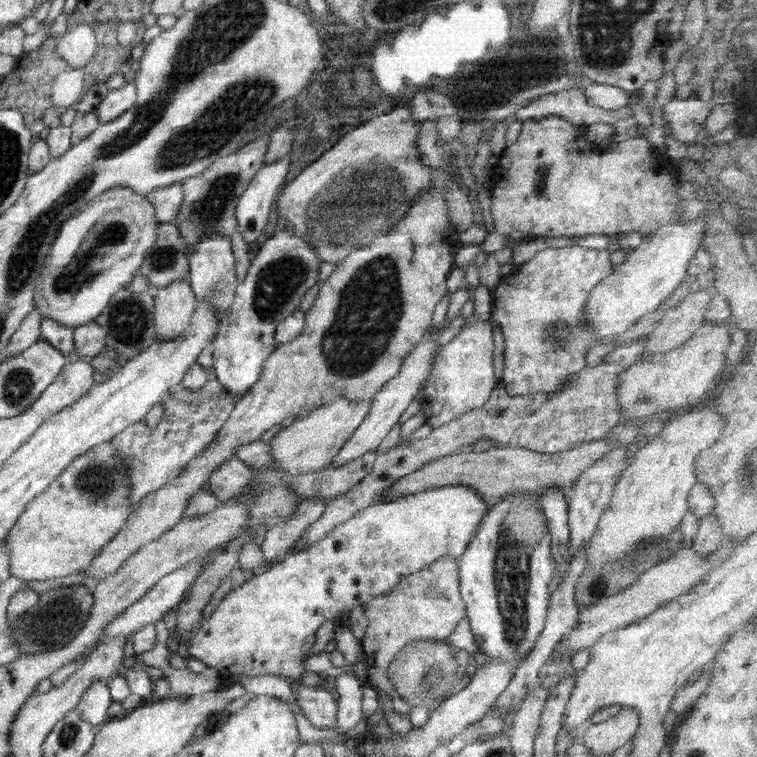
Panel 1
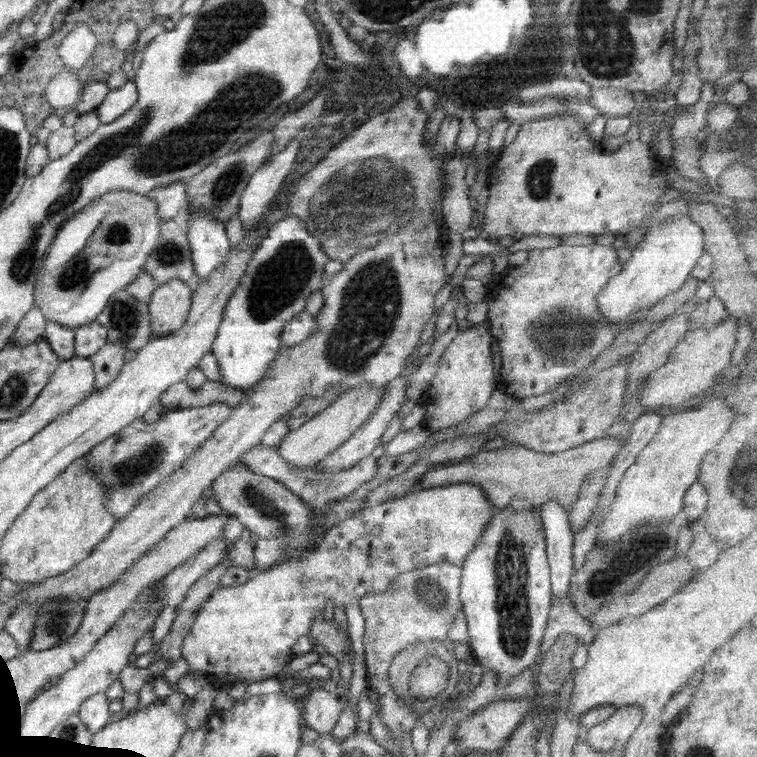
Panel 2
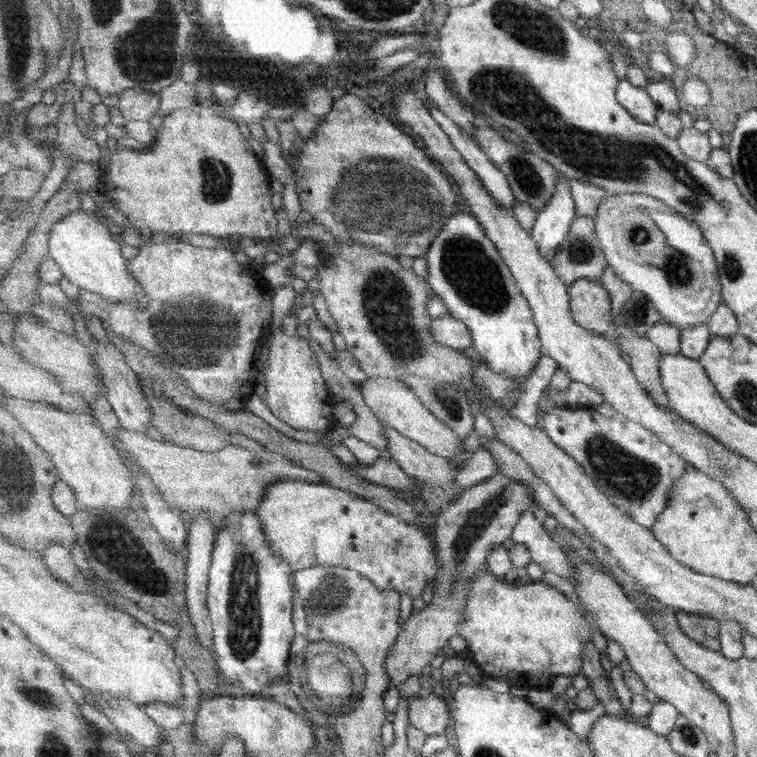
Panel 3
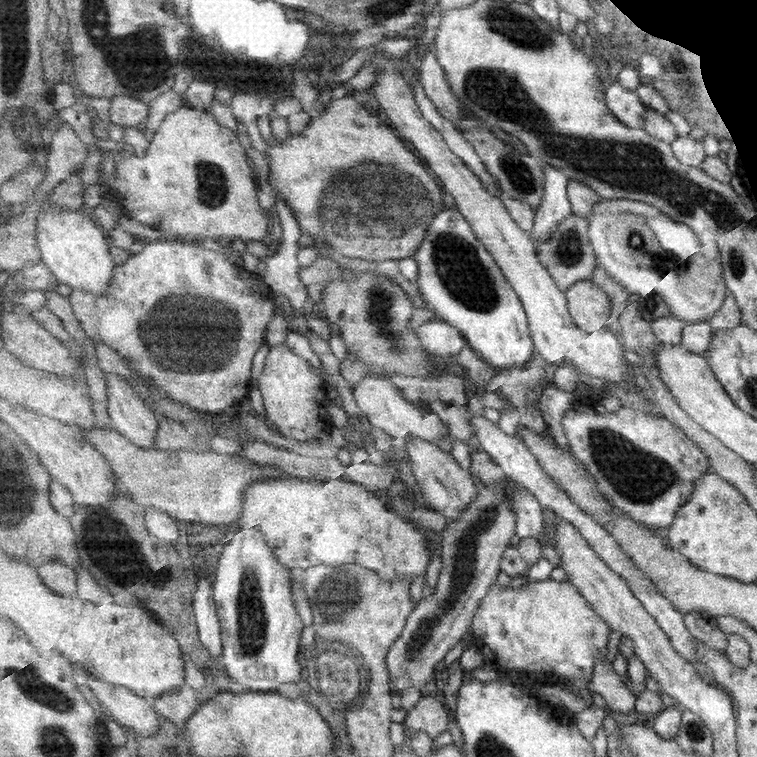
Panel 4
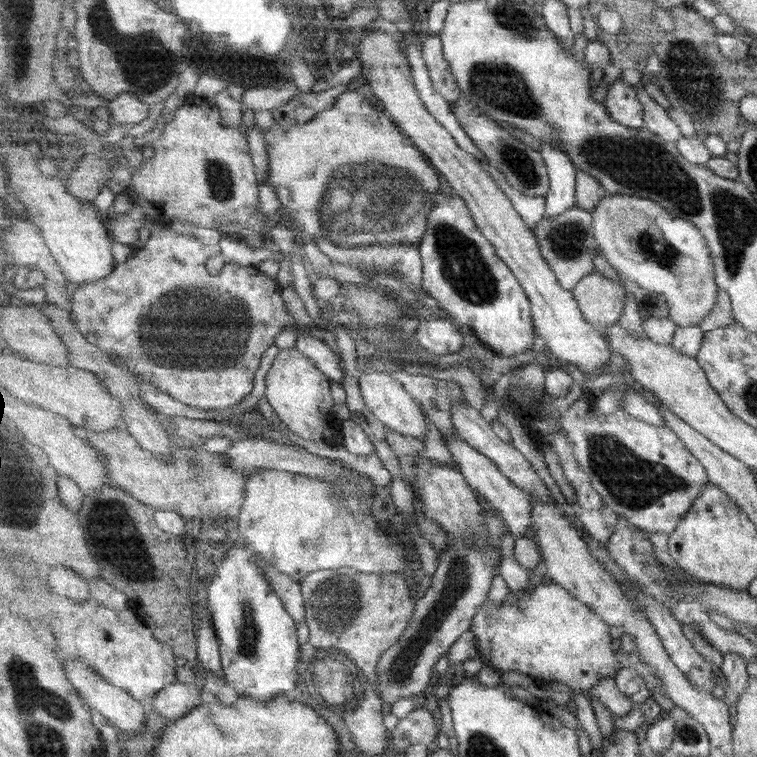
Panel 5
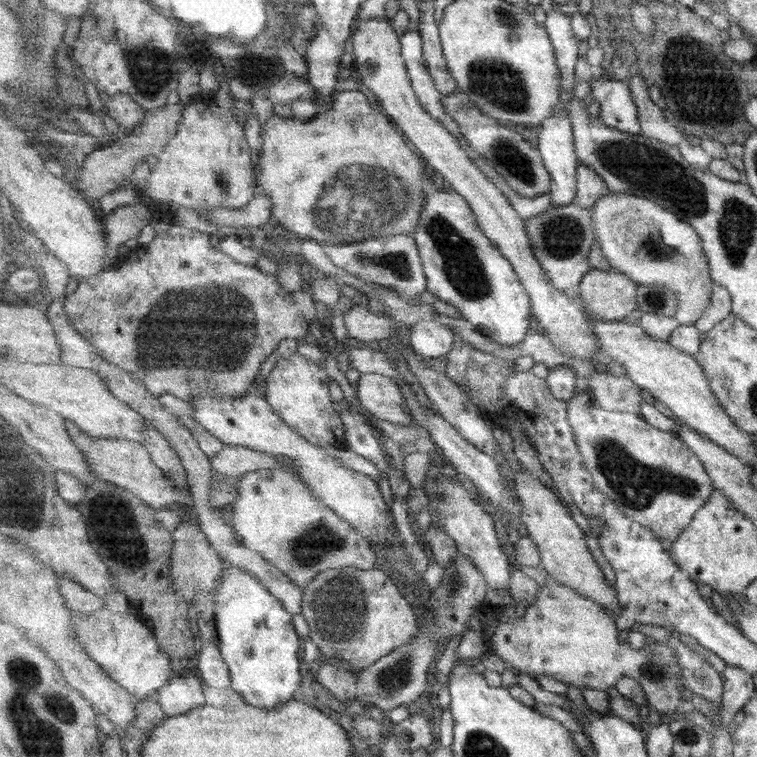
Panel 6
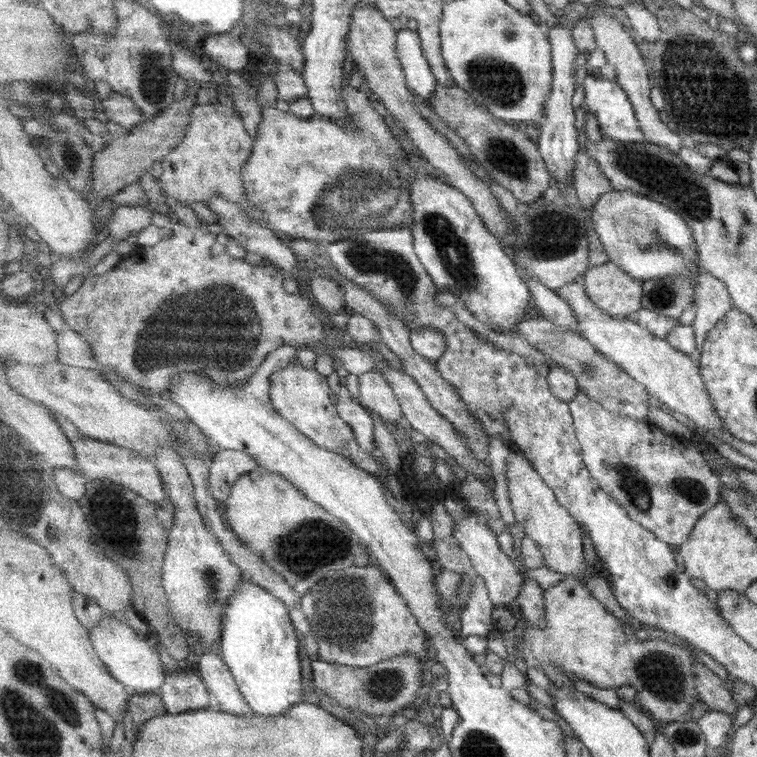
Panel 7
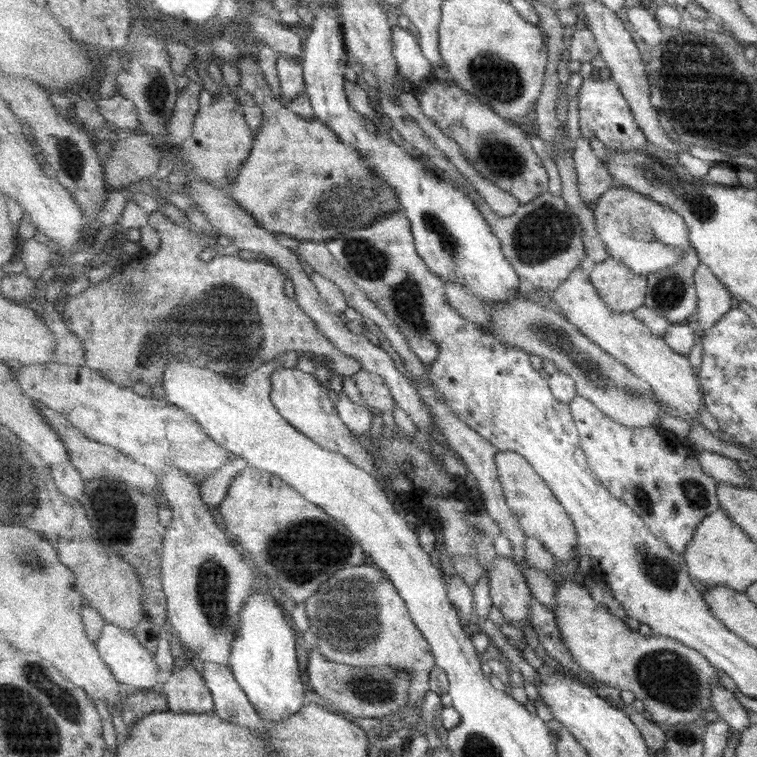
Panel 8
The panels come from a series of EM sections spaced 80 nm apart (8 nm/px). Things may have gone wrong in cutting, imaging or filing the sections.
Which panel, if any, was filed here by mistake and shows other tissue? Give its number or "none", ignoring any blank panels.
none

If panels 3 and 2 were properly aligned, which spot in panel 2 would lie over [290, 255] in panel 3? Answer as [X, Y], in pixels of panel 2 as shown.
[466, 255]

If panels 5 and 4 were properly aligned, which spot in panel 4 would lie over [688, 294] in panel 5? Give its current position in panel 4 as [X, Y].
[694, 290]

